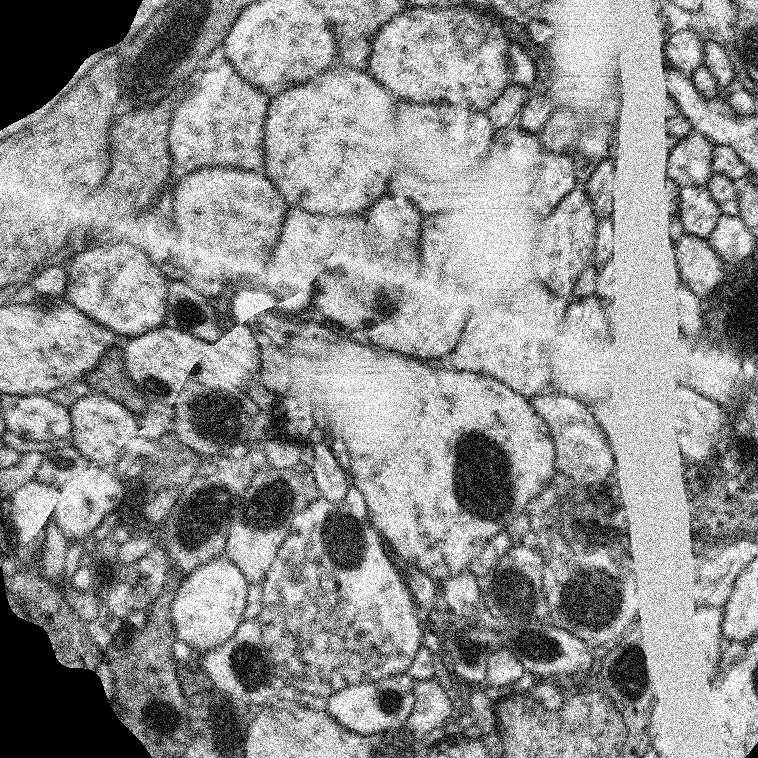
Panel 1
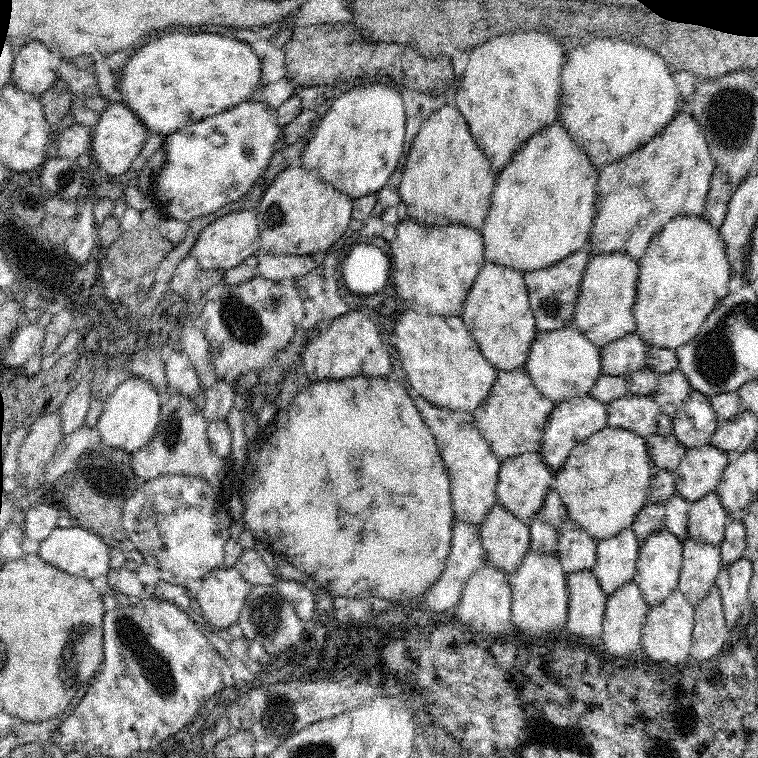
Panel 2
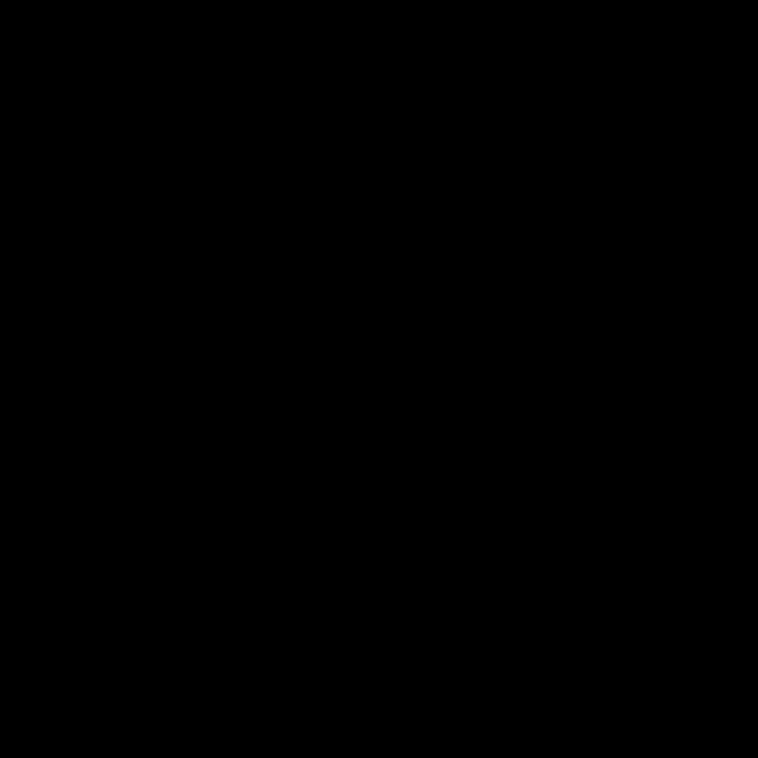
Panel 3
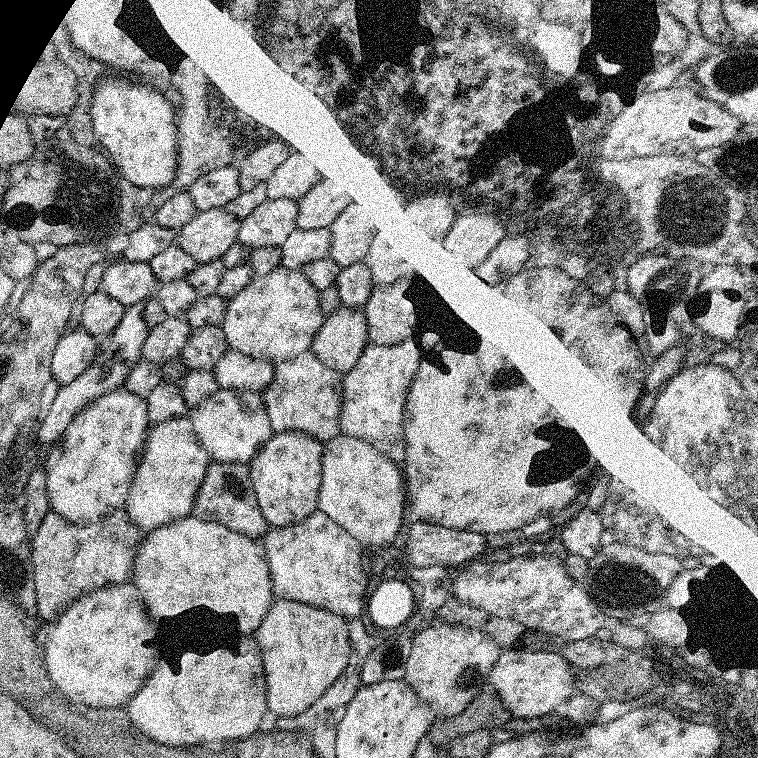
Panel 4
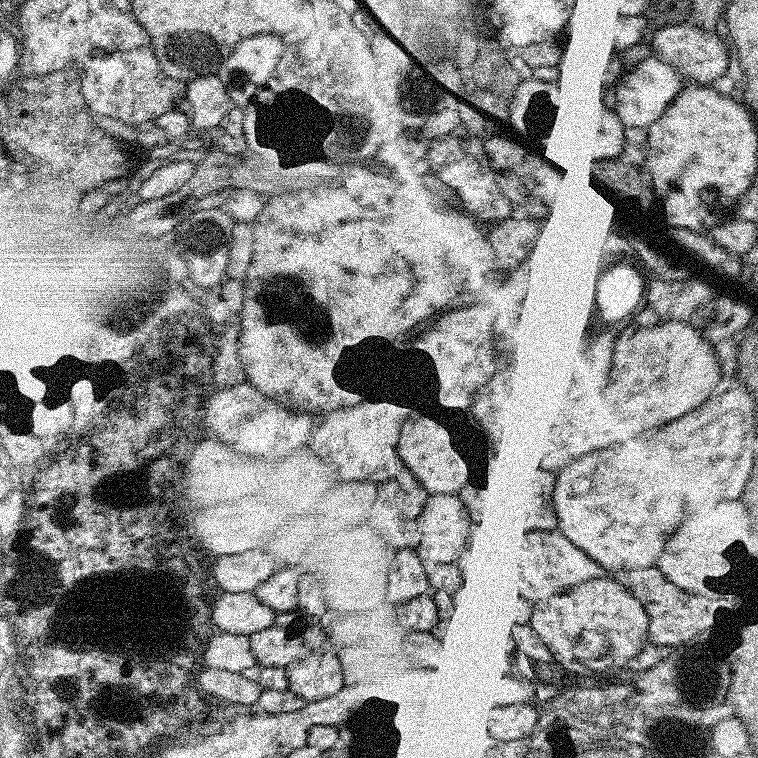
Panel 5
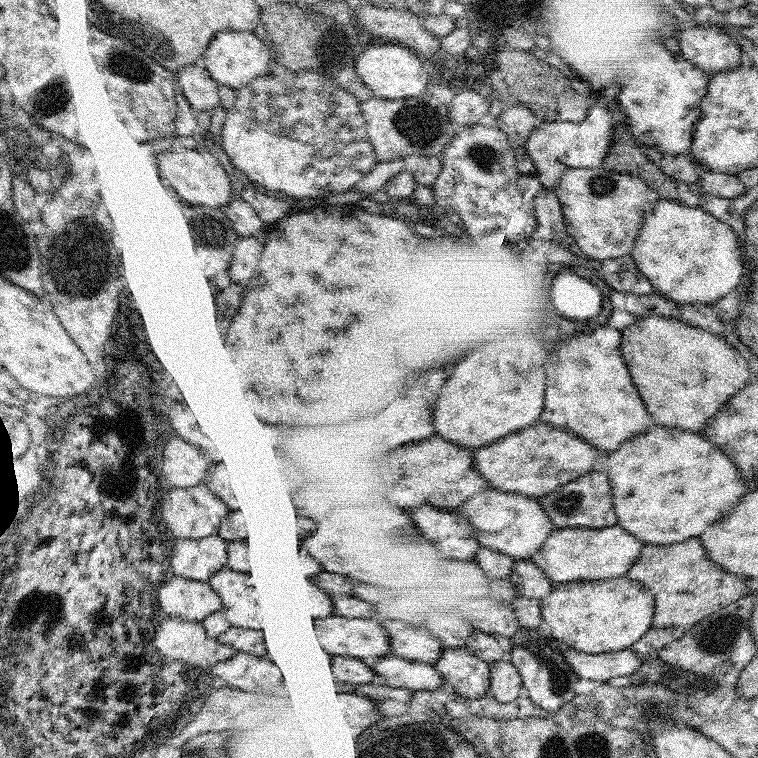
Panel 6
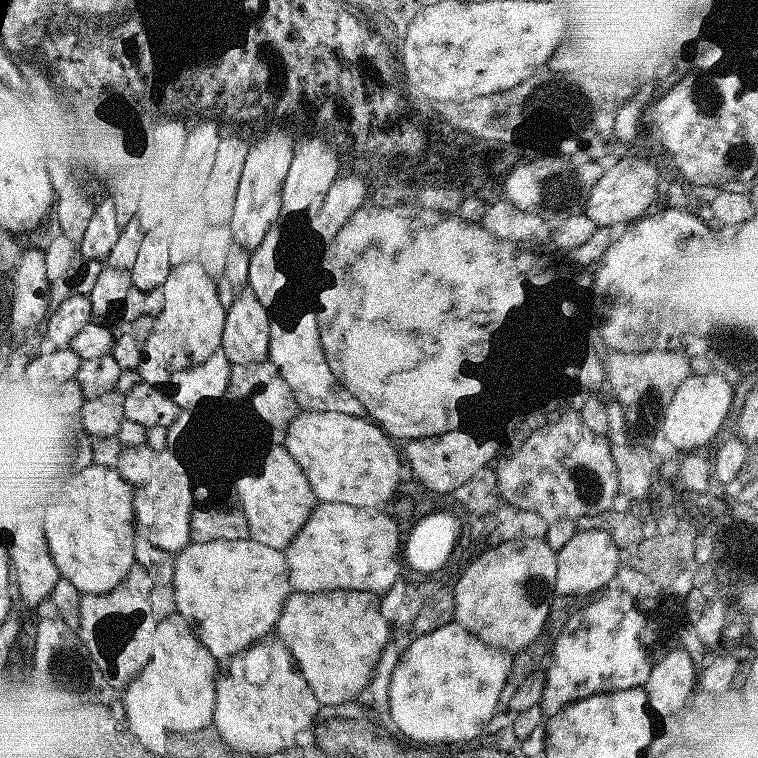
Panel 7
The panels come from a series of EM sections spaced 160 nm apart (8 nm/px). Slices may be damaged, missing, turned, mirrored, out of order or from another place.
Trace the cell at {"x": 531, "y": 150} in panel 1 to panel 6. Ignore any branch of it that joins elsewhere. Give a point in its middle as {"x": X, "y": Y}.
{"x": 517, "y": 542}

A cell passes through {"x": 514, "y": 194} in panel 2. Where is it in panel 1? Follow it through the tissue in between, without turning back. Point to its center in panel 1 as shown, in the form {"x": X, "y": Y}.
{"x": 329, "y": 140}

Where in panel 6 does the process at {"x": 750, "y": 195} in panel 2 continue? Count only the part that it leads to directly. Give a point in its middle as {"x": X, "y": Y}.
{"x": 602, "y": 667}

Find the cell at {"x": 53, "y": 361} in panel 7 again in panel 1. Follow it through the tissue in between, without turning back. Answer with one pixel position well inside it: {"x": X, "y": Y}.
{"x": 684, "y": 49}

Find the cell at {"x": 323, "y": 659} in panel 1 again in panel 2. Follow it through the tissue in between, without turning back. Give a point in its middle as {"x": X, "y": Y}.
{"x": 179, "y": 527}

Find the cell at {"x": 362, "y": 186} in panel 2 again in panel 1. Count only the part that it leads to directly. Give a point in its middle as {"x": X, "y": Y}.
{"x": 115, "y": 287}

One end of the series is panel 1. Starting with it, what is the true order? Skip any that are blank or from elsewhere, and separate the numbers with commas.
1, 5, 4, 6, 7, 2

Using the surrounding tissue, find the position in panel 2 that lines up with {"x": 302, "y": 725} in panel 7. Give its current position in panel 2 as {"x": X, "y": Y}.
{"x": 474, "y": 73}

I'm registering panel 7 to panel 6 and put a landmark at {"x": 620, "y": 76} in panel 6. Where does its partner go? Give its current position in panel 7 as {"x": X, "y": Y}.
{"x": 645, "y": 614}

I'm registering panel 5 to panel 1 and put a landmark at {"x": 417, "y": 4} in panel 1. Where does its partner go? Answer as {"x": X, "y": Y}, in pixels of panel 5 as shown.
{"x": 647, "y": 652}

